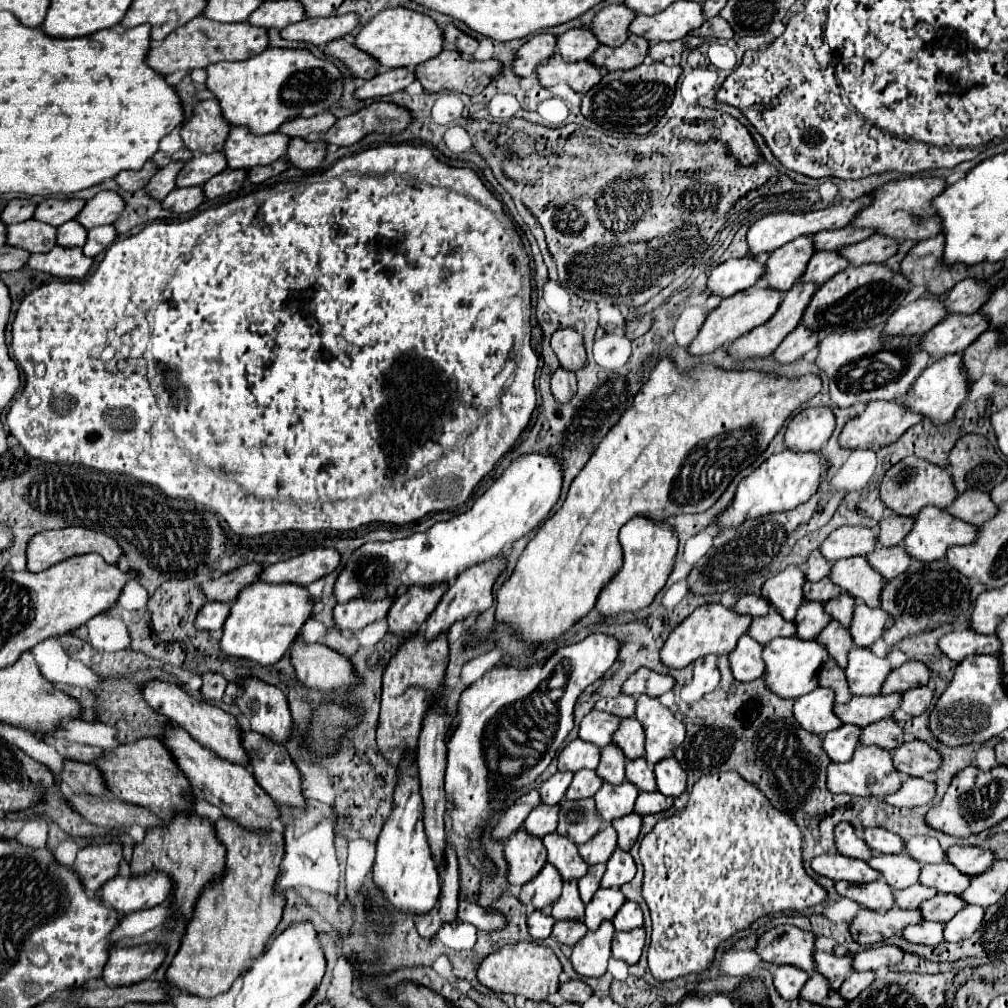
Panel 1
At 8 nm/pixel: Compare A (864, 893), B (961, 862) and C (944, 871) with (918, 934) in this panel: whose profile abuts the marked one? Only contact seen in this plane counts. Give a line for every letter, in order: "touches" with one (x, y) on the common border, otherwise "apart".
A: apart
B: apart
C: apart

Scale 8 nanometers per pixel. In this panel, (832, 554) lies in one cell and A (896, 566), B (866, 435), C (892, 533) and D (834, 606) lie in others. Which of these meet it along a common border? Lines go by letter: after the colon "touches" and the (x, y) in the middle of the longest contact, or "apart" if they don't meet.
A: touches (870, 552)
B: apart
C: touches (876, 537)
D: apart

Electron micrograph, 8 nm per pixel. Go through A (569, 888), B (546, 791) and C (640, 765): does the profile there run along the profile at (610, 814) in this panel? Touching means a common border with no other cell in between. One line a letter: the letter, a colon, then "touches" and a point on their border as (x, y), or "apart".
A: apart
B: apart
C: touches (632, 784)

